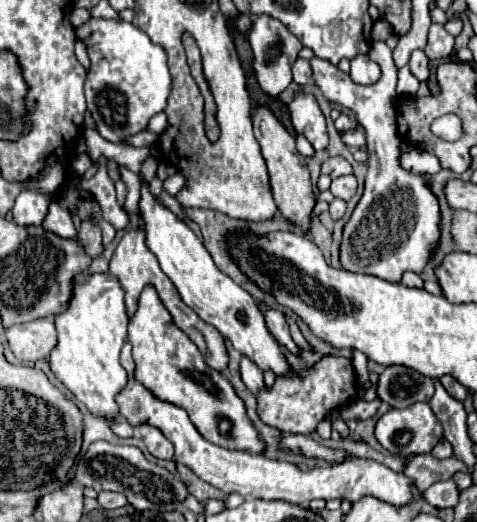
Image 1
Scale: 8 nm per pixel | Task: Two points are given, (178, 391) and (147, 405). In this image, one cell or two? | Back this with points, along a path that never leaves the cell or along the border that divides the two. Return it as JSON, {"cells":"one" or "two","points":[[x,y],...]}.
{"cells":"two","points":[[143,386],[148,391],[151,391],[152,395],[156,396],[156,399],[175,404],[175,406],[179,406],[179,408],[184,410]]}

